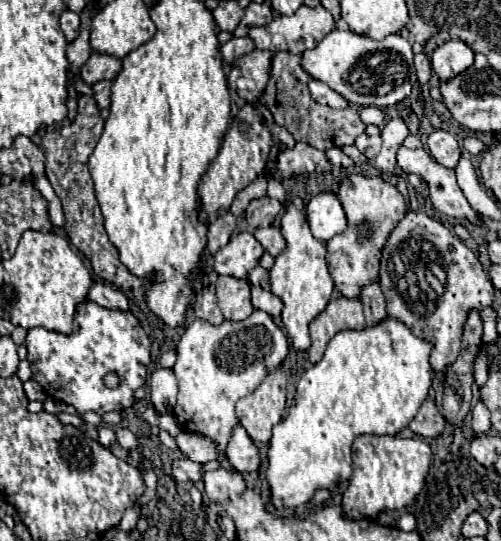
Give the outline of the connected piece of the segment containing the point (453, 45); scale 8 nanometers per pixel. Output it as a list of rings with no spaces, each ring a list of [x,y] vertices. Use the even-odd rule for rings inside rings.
[[[450,40],[438,46],[432,54],[432,70],[440,82],[448,82],[462,74],[474,62],[474,52],[462,40]]]

